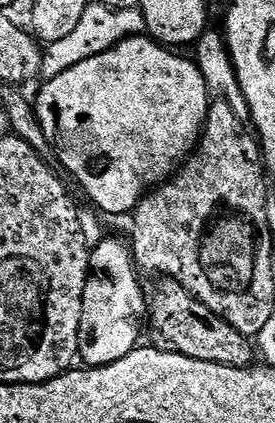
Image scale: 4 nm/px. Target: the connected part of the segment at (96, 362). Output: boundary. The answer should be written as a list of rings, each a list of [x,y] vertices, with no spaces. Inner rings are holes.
[[[103,239],[94,244],[91,253],[91,274],[87,277],[83,312],[81,313],[81,329],[79,330],[78,358],[84,359],[87,367],[104,367],[113,361],[121,361],[129,352],[140,346],[139,322],[145,319],[145,291],[139,288],[139,279],[135,276],[137,264],[132,256],[131,248],[119,239]]]

